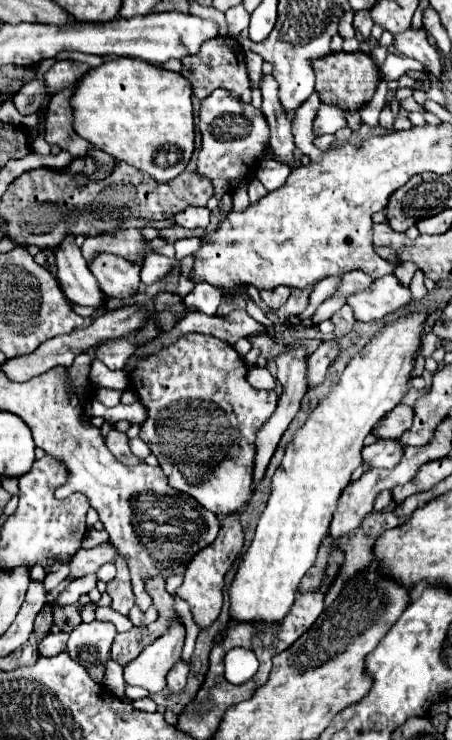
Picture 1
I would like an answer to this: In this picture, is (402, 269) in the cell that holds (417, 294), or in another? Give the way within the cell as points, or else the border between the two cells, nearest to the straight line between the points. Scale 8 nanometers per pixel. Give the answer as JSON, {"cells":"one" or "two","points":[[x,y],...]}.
{"cells":"two","points":[[408,287],[410,285],[410,282],[412,281],[412,278],[414,277],[414,274],[417,272],[417,269]]}

